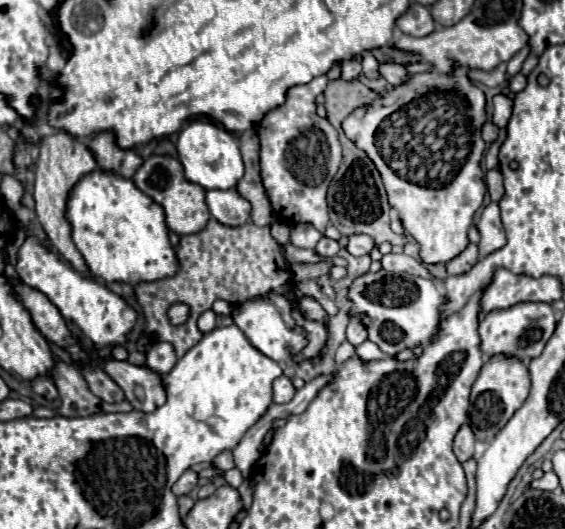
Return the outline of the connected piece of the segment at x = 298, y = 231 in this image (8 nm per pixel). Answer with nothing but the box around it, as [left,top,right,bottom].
[290,223,322,249]

